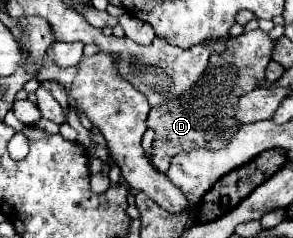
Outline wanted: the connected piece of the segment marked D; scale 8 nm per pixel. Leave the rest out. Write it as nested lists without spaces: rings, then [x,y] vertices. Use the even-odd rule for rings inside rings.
[[[251,31],[235,39],[227,39],[225,51],[209,59],[203,77],[187,89],[187,93],[175,101],[151,107],[147,119],[147,127],[155,131],[151,163],[161,173],[169,169],[171,157],[185,153],[187,149],[221,149],[227,145],[227,137],[231,137],[231,133],[241,125],[235,121],[235,101],[265,81],[265,67],[271,61],[271,49],[273,41],[265,31]]]

